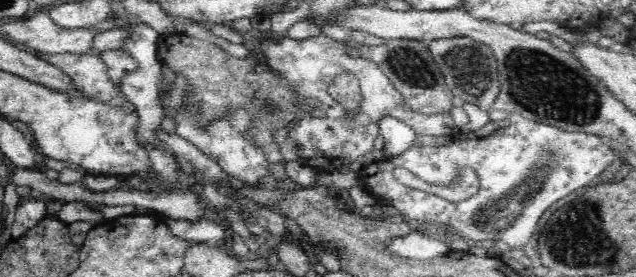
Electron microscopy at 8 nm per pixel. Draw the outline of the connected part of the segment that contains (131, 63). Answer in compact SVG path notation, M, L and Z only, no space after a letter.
M106 49L98 55L105 66L105 76L115 88L119 88L132 72L140 70L140 61L126 49Z

